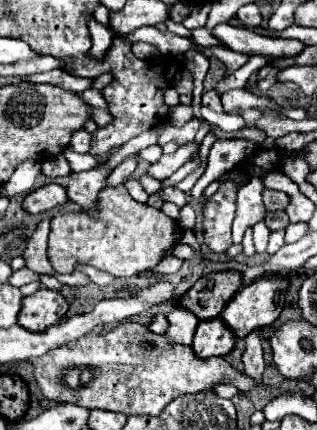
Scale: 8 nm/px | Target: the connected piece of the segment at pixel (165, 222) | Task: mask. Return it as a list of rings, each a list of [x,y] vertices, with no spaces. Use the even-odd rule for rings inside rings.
[[[124,185],[104,187],[96,211],[62,211],[50,221],[48,261],[56,273],[72,273],[78,265],[90,265],[116,277],[130,277],[158,265],[162,253],[178,241],[176,223],[160,209],[134,201]]]

